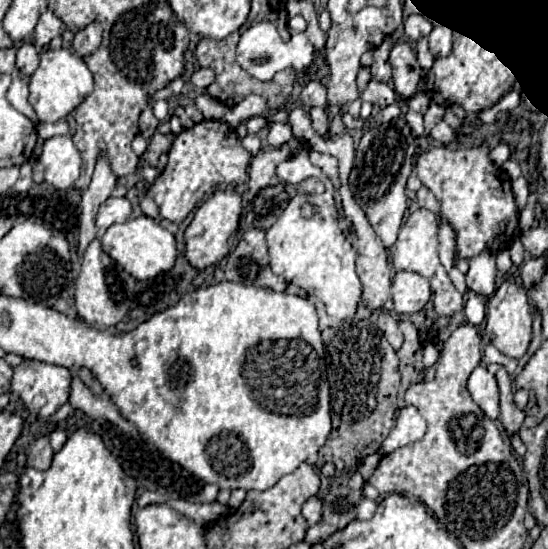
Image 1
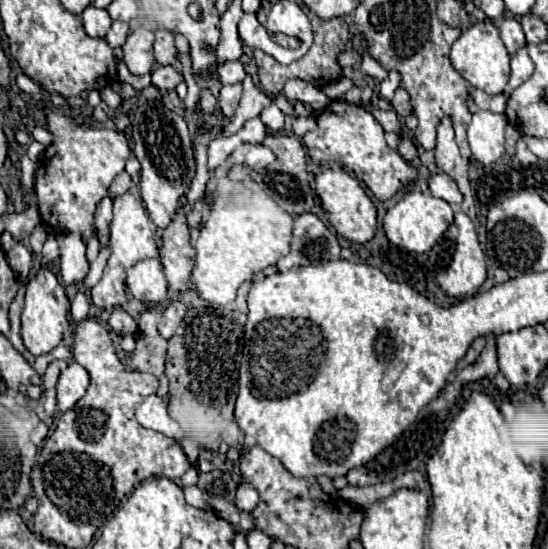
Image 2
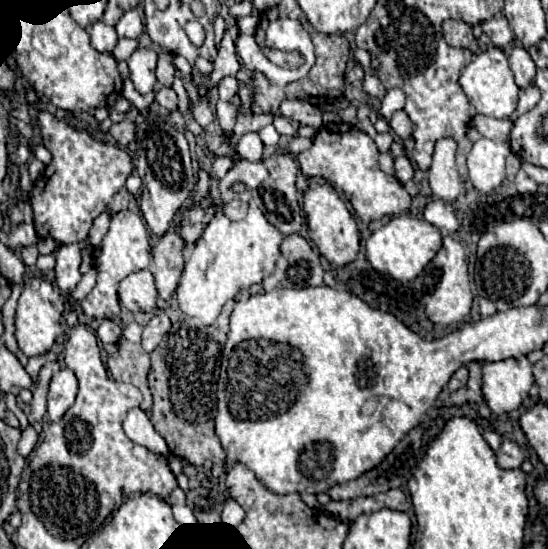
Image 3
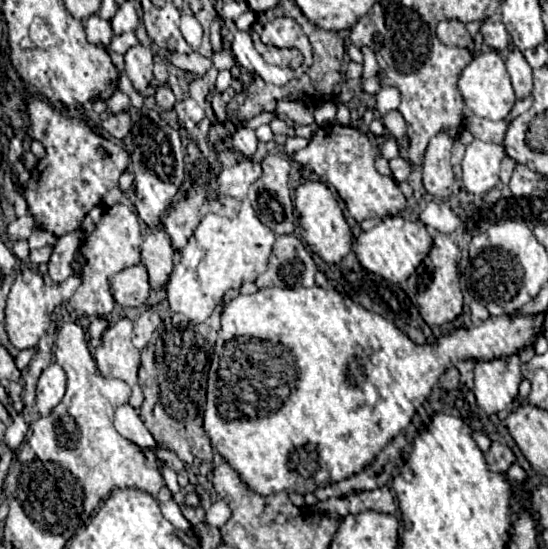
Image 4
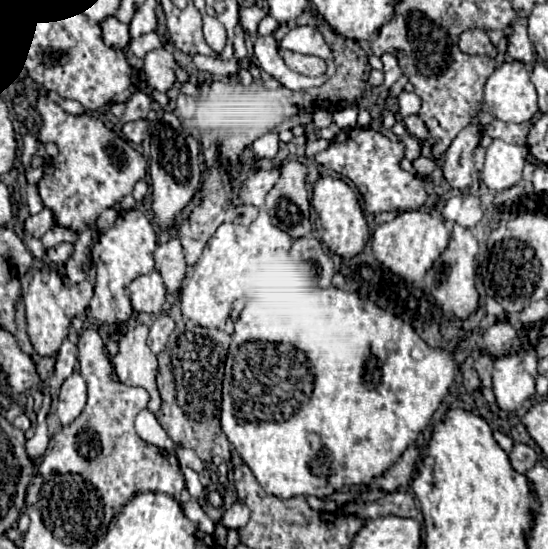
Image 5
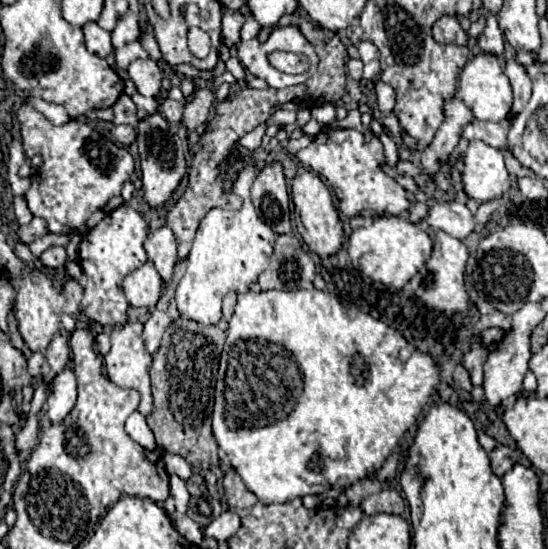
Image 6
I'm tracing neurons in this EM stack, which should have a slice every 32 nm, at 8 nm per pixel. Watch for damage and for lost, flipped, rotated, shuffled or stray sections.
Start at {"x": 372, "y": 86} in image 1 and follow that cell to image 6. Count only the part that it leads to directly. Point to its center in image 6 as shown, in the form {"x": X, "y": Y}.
{"x": 173, "y": 110}

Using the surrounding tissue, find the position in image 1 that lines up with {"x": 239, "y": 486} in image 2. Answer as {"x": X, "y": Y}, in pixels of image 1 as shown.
{"x": 321, "y": 501}

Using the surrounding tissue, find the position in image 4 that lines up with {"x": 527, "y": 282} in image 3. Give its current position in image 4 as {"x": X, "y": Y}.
{"x": 519, "y": 285}

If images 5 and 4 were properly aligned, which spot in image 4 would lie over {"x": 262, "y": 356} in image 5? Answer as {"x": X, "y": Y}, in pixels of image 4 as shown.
{"x": 248, "y": 354}

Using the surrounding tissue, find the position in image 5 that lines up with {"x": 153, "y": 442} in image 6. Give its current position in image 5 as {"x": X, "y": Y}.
{"x": 164, "y": 438}

